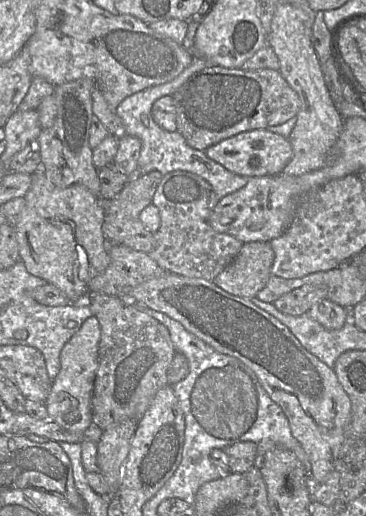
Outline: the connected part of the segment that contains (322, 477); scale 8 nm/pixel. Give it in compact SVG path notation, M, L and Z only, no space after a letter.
M163 272L144 281L132 288L125 297L136 304L166 314L217 352L232 356L249 367L268 396L281 407L293 437L307 454L312 483L320 484L327 479L333 471L333 458L343 443L350 425L350 399L340 385L334 370L305 350L286 326L256 306L250 299L229 294L213 281L184 277L170 272Z

